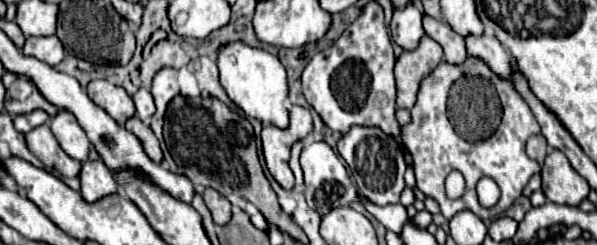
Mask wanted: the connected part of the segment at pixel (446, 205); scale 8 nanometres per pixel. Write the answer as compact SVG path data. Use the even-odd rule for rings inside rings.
M469 57L461 67L447 65L445 61L439 63L439 67L421 81L417 103L411 109L411 117L413 117L413 121L409 125L401 127L401 137L415 161L417 189L423 191L427 197L433 197L439 203L441 213L447 219L451 219L459 211L473 211L481 219L491 219L491 217L501 215L507 207L511 207L511 203L517 197L521 197L531 175L539 171L539 163L535 159L531 159L525 151L527 139L539 133L539 123L535 123L535 117L531 115L531 109L527 107L527 103L523 103L523 99L519 99L519 93L515 91L513 83L499 79L481 59ZM453 169L461 171L467 181L465 195L459 199L449 199L443 191L443 181ZM483 177L491 177L501 189L501 199L491 209L481 207L477 193L475 193L475 185Z

